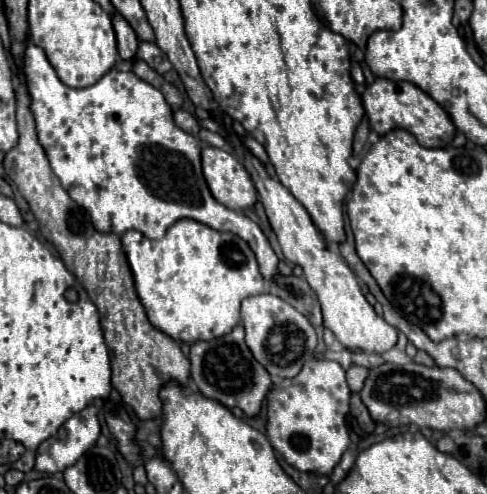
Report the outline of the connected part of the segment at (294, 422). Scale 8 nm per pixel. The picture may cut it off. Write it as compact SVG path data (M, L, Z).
M309 359L301 373L293 379L283 379L279 385L267 393L267 437L273 449L295 469L309 471L317 475L331 475L333 467L339 463L345 449L351 445L345 417L349 413L349 397L351 391L345 381L345 369L337 361L329 359Z

